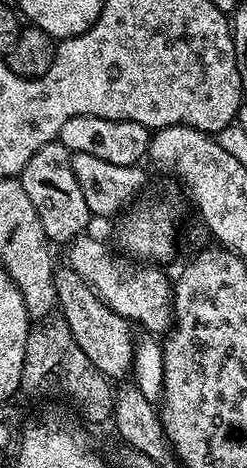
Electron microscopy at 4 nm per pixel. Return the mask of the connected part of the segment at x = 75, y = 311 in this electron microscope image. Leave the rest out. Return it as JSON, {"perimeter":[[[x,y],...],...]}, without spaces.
{"perimeter":[[[70,266],[62,267],[55,268],[55,289],[59,299],[57,308],[69,330],[73,330],[77,346],[85,350],[85,358],[89,358],[89,362],[93,362],[93,366],[104,376],[114,378],[123,376],[126,372],[128,375],[132,371],[132,361],[136,353],[133,345],[131,346],[131,336],[127,333],[128,323],[104,304],[90,284],[86,284],[81,278],[81,274],[77,274]]]}

